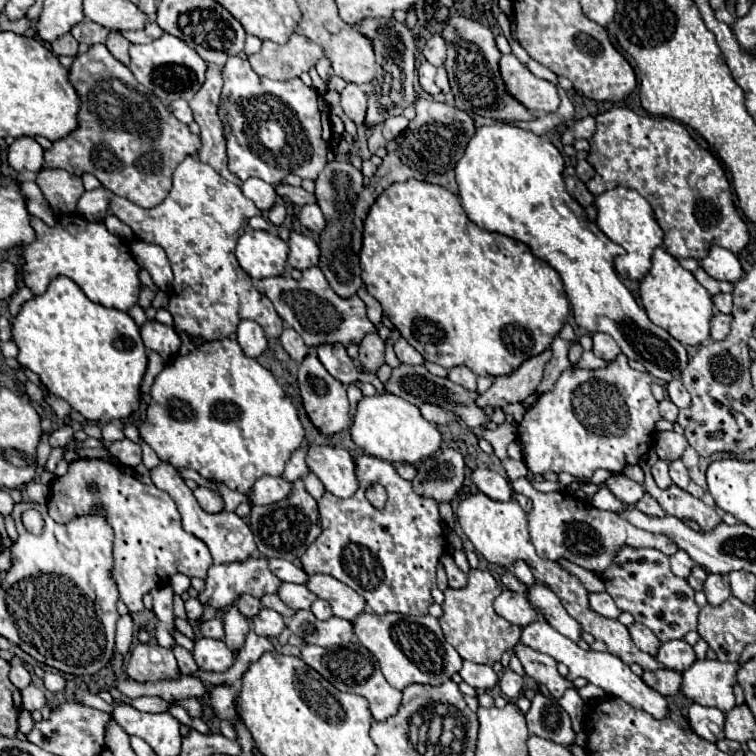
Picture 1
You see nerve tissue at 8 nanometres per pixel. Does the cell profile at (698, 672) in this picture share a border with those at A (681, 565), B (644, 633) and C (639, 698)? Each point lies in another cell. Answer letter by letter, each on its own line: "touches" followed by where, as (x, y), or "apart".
A: apart
B: apart
C: apart

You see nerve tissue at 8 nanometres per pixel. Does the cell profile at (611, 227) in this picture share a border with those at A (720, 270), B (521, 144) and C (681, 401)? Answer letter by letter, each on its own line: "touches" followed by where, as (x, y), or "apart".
A: apart
B: touches (614, 243)
C: apart

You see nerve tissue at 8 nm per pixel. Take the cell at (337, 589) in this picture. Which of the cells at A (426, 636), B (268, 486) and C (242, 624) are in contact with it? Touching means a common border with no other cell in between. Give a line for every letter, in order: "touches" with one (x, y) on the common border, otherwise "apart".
A: touches (358, 614)
B: apart
C: apart

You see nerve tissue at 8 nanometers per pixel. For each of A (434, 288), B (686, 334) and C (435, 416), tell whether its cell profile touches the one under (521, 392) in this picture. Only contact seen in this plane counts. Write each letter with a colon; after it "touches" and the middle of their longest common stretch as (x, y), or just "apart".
A: touches (521, 363)
B: apart
C: apart

